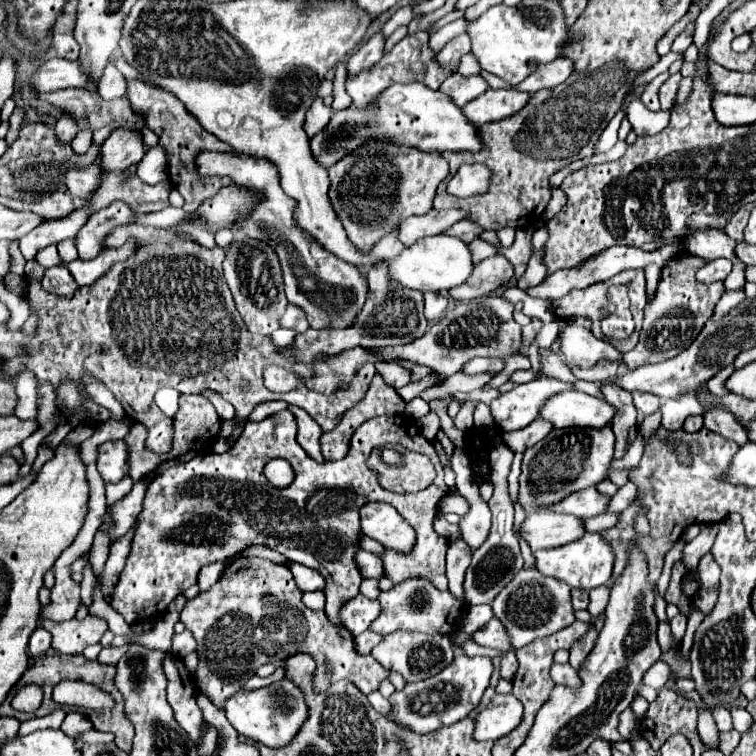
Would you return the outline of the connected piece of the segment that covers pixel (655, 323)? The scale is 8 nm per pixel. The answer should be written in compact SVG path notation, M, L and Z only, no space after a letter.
M682 253L672 257L662 267L662 277L654 295L654 301L644 309L644 327L640 335L640 343L624 355L624 363L628 369L636 369L646 363L658 363L670 357L676 357L680 351L688 349L696 335L702 331L706 321L712 317L718 299L725 293L723 282L704 285L696 281L696 271L706 265L708 259L700 259L692 253Z

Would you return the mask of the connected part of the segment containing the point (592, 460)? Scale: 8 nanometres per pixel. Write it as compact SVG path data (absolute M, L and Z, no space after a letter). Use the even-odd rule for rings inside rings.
M608 423L608 427L568 427L568 429L554 429L550 431L550 435L546 439L542 439L540 443L536 443L536 447L530 447L524 453L524 461L522 461L522 475L520 475L520 503L526 509L526 513L532 513L544 505L556 503L560 499L564 499L566 495L592 487L600 481L604 481L606 473L608 473L608 465L614 457L614 433L612 427Z

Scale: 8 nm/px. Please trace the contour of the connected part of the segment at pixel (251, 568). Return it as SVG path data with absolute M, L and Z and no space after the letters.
M234 559L212 589L184 605L178 621L184 623L198 641L200 663L194 675L200 691L216 705L222 705L228 697L238 693L260 665L272 663L272 649L280 649L288 655L312 655L322 675L324 659L328 659L332 665L332 681L348 679L364 695L376 691L380 681L388 677L388 671L384 671L371 655L356 655L354 638L349 631L344 627L332 627L324 611L304 607L302 591L296 587L286 565L276 565L266 559Z

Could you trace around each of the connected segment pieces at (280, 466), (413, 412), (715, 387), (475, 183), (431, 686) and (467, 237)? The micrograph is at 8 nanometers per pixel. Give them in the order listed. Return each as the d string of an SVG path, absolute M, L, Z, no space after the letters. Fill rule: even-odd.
M270 461L264 469L264 475L274 487L288 487L294 481L294 471L288 461Z
M414 397L414 399L412 399L408 405L406 405L406 415L414 417L414 419L424 417L428 411L430 411L428 403L426 403L424 399L420 399L420 397Z
M728 365L728 367L724 367L724 371L720 371L716 377L712 377L712 379L708 381L708 389L710 389L712 395L726 395L726 393L728 393L728 391L724 389L724 381L730 377L732 371L734 371L734 367Z
M462 165L456 177L450 181L450 193L456 197L470 197L476 193L484 193L488 189L490 171L484 165Z
M458 653L454 661L438 675L428 677L420 683L406 683L402 691L394 691L388 699L392 703L388 719L400 723L400 727L408 727L408 731L418 735L426 735L440 727L458 723L474 707L478 707L482 693L488 687L490 675L492 675L492 661L488 657L468 657L464 653ZM396 703L400 703L400 717L398 711L394 711Z
M468 221L466 225L452 225L448 231L444 231L444 235L464 239L464 243L470 243L474 237L480 237L480 233L482 233L482 229L478 225L472 225L472 221Z

